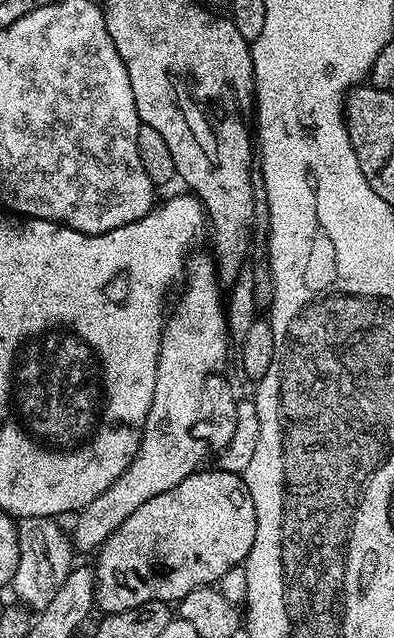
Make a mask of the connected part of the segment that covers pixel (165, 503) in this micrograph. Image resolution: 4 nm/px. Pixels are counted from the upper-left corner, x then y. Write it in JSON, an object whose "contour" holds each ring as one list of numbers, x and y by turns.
{"contour":[[220,468,194,470,187,480,179,480,175,488,151,496,147,504,135,508,113,535,96,551,95,596,96,609,102,615,118,614,131,608,139,608,148,602,176,604,187,592,200,586,220,583,221,577,231,568,242,565,255,544,255,504,244,477]]}

